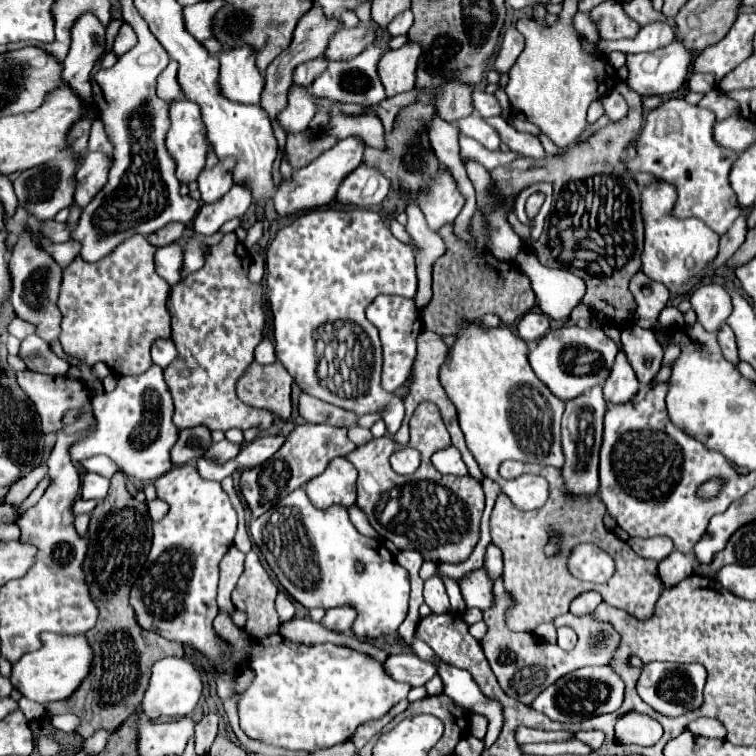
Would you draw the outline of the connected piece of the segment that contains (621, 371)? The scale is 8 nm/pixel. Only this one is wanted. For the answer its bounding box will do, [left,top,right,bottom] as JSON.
[603,352,639,404]

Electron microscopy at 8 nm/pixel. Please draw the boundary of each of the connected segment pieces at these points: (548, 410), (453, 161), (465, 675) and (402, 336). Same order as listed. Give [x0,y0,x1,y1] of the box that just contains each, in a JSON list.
[[439,320,565,486],[427,116,471,184],[439,662,505,748],[367,296,421,392]]

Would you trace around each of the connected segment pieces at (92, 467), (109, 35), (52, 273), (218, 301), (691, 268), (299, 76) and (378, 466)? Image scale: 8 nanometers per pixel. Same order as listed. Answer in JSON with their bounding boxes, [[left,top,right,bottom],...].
[[81,456,117,478],[105,19,123,54],[9,226,63,346],[165,232,273,432],[641,180,719,294],[293,58,329,86],[347,402,485,562]]

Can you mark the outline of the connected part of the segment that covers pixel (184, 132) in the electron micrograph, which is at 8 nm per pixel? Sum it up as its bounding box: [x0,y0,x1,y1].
[167,100,213,182]

